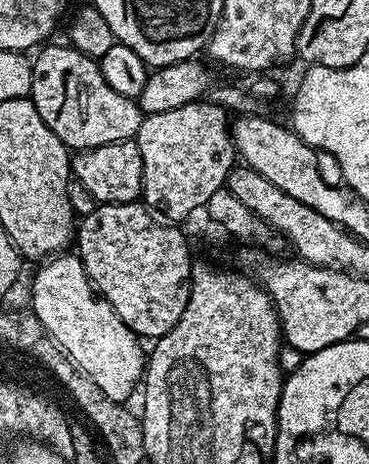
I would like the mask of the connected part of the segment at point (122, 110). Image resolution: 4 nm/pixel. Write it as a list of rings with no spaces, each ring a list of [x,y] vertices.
[[[44,45],[35,52],[32,64],[32,91],[30,98],[38,109],[38,117],[46,121],[46,125],[57,135],[64,146],[73,152],[88,151],[96,146],[110,145],[112,142],[135,140],[142,112],[139,102],[130,97],[122,97],[122,93],[114,93],[110,85],[106,85],[106,77],[102,77],[99,62],[93,56],[82,53],[76,47],[48,47]]]

